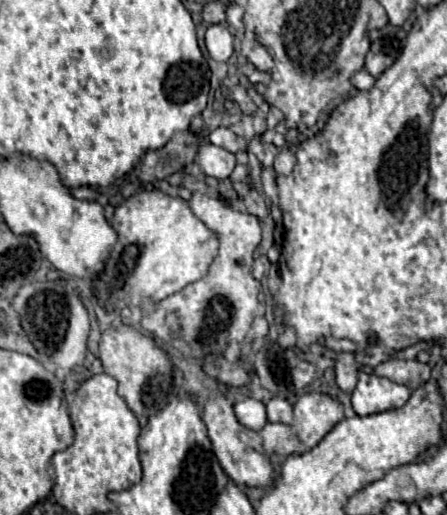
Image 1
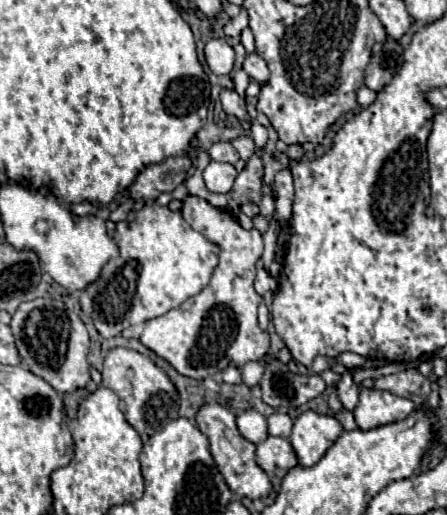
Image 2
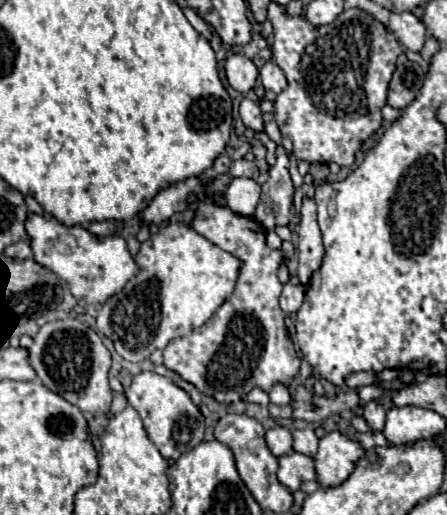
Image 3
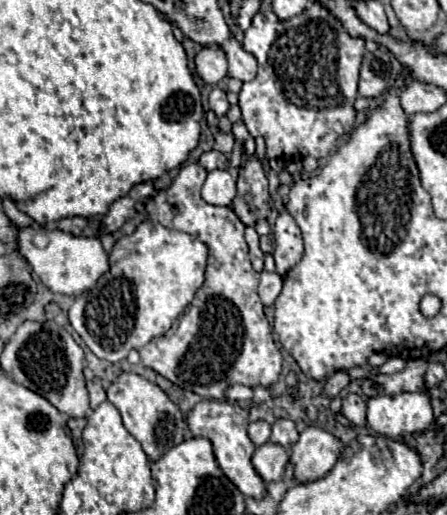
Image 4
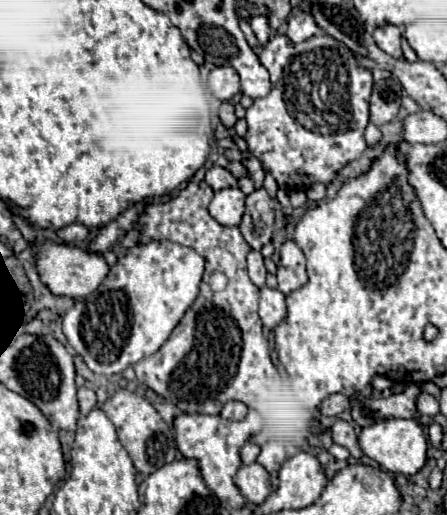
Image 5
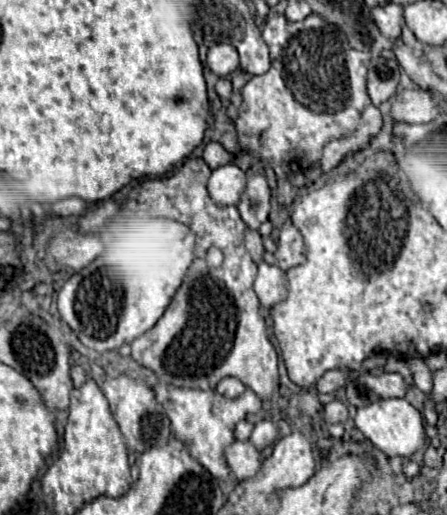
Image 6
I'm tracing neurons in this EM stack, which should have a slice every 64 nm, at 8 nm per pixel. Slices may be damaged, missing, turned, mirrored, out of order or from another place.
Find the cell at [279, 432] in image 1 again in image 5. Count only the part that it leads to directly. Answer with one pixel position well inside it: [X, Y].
[254, 481]

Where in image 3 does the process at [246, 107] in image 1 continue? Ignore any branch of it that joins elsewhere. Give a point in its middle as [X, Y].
[253, 117]

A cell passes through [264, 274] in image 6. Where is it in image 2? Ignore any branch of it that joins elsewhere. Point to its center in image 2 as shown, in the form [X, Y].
[265, 282]

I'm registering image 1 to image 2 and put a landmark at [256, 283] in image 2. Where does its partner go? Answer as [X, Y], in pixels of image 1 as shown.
[255, 269]

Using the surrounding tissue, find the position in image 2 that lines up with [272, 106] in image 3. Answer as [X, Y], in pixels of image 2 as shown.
[251, 90]

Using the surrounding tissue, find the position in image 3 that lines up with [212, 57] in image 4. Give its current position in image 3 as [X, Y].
[243, 66]

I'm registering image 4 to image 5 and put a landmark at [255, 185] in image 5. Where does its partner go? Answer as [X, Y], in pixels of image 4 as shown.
[249, 167]

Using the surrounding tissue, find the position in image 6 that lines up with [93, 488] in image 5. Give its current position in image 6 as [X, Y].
[86, 463]

